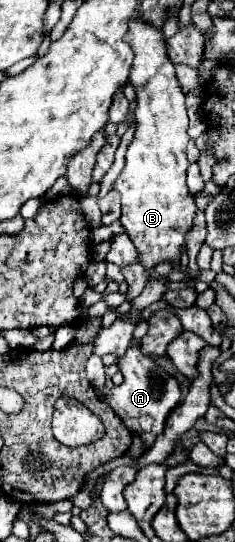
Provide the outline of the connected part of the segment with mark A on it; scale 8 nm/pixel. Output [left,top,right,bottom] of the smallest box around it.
[98,346,180,452]

